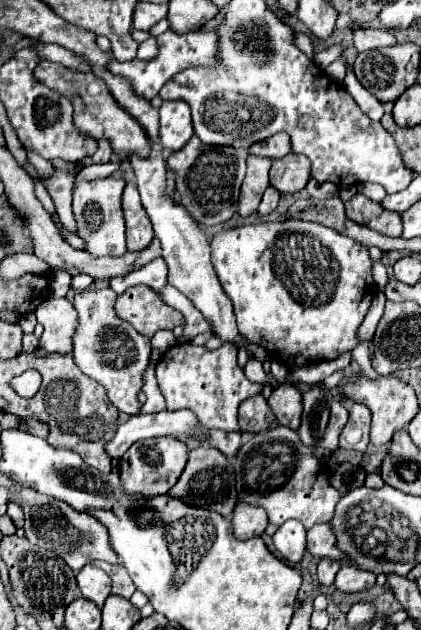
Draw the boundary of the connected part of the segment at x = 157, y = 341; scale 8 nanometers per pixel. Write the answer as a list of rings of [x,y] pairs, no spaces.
[[[159,330],[151,338],[152,349],[166,352],[172,346],[176,345],[176,338],[171,330]]]

